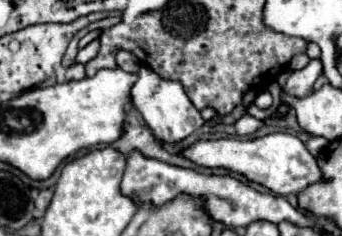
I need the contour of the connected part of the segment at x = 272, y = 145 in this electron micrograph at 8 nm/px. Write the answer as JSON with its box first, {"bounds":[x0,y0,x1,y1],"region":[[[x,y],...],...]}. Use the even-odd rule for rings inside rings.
{"bounds":[181,132,321,196],"region":[[[275,132],[255,140],[237,140],[237,138],[197,140],[189,144],[181,152],[181,156],[203,168],[225,168],[229,172],[241,174],[249,182],[257,182],[277,196],[299,194],[309,184],[321,180],[321,170],[317,166],[317,160],[309,154],[305,144],[297,136],[287,132]]]}

